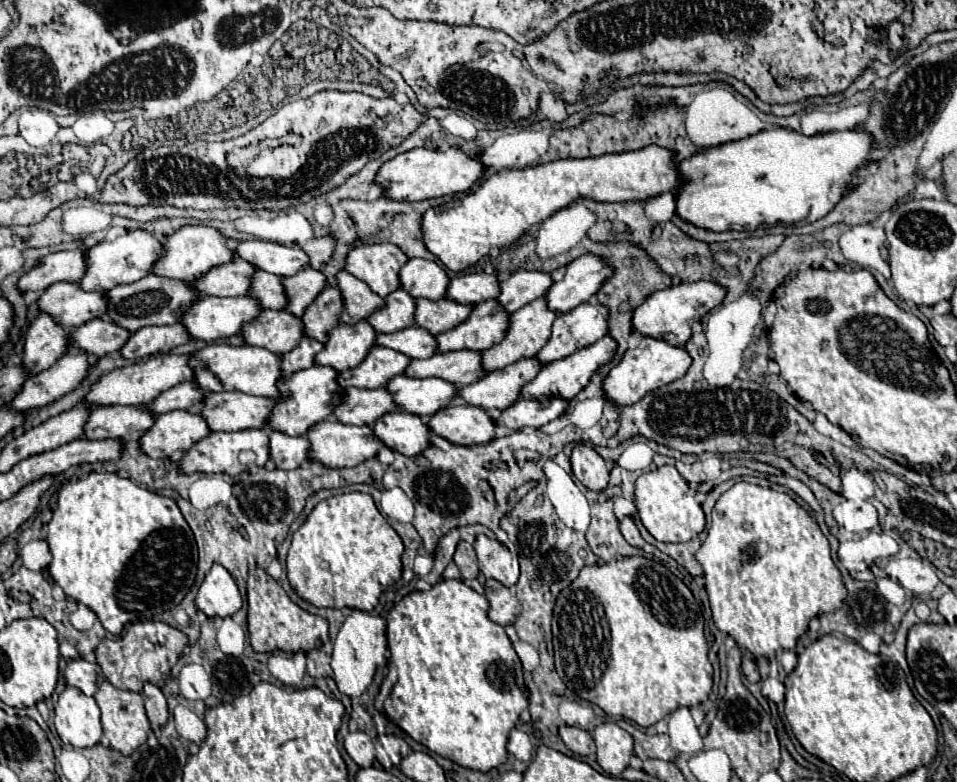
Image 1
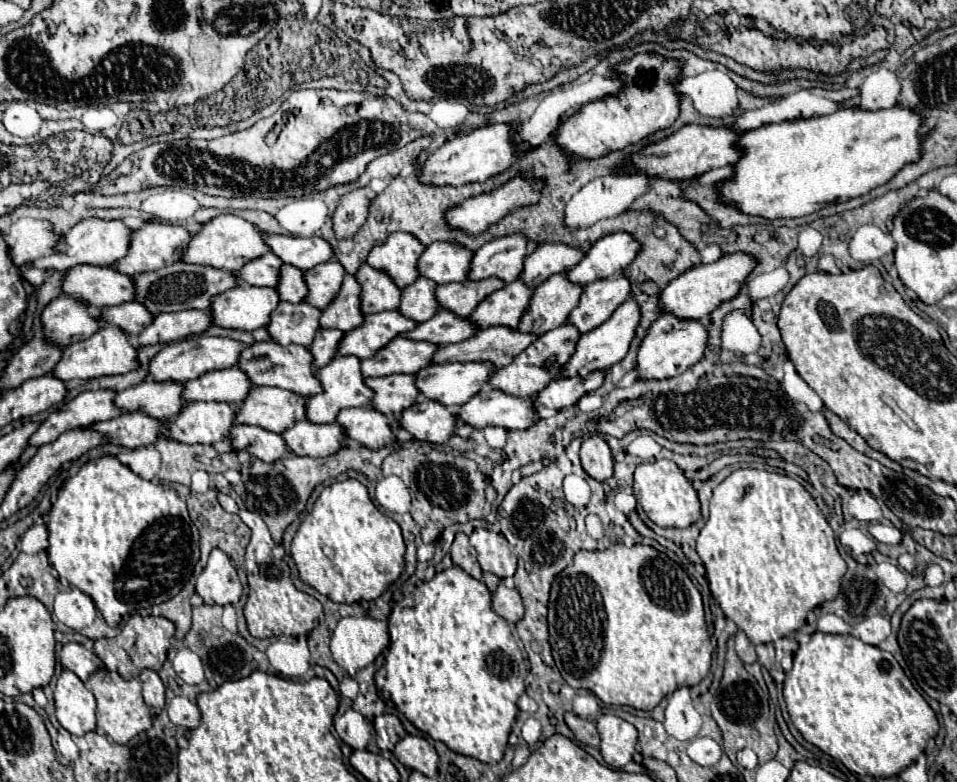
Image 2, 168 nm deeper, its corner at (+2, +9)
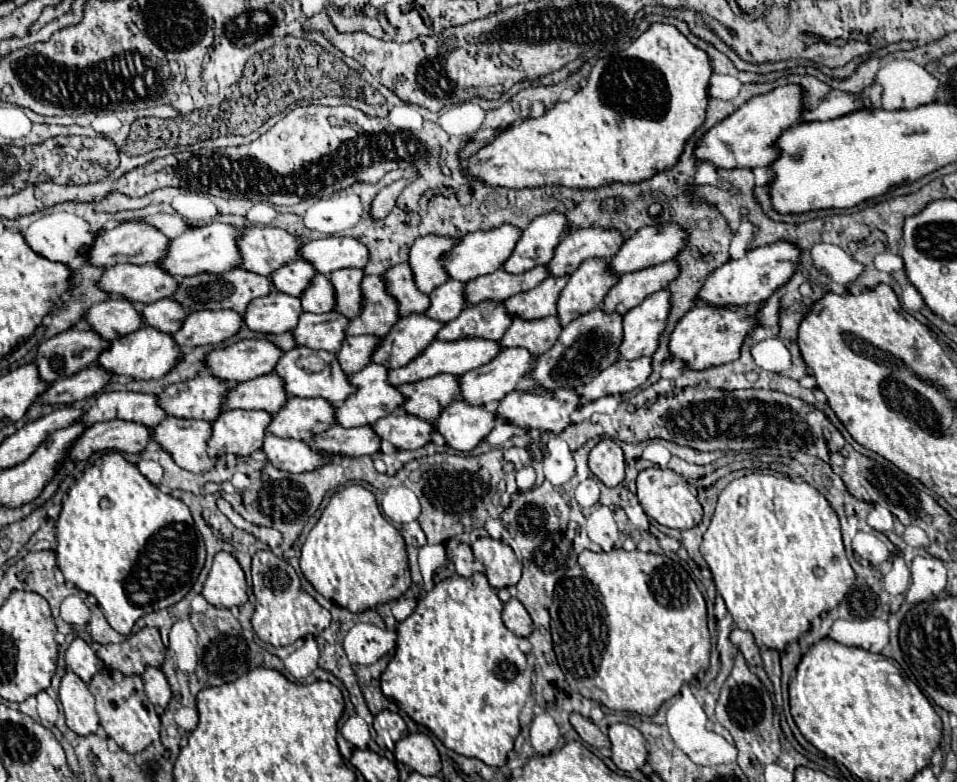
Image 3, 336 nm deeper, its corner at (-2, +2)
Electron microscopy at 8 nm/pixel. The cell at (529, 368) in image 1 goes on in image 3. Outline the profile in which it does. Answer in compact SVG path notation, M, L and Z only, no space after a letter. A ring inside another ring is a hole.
M601 308L579 316L563 328L555 346L537 358L537 366L529 376L539 380L539 384L547 390L555 390L561 386L581 388L583 384L589 384L599 372L613 366L621 358L621 354L617 352L621 344L621 320L623 316L619 312L603 312Z

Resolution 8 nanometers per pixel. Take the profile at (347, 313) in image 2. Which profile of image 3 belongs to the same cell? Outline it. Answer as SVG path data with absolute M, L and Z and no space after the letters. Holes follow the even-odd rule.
M365 276L363 278L363 312L359 318L351 320L347 334L373 334L387 336L389 328L399 320L397 300L385 292L383 276Z

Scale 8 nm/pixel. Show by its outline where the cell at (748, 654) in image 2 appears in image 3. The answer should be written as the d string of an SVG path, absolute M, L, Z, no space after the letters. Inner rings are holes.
M733 628L729 638L743 652L749 666L761 666L761 654L759 654L759 648L757 648L751 632L743 632L739 628Z

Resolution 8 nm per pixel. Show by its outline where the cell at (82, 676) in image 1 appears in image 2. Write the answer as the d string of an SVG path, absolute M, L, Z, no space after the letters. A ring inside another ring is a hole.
M79 643L63 645L63 649L59 653L59 661L65 669L73 671L81 681L87 681L91 673L95 673L97 669L103 667L103 661L93 651L87 651Z

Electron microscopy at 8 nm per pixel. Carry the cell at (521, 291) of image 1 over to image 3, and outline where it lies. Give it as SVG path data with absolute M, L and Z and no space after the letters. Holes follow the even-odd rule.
M575 228L557 246L553 260L549 262L551 276L573 274L581 262L589 258L609 260L623 242L625 236L615 228Z

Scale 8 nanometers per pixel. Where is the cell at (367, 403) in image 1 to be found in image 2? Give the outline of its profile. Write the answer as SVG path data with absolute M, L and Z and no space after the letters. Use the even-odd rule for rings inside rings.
M387 375L377 379L365 379L365 385L373 389L373 409L387 417L399 415L403 409L415 403L419 395L413 375Z

